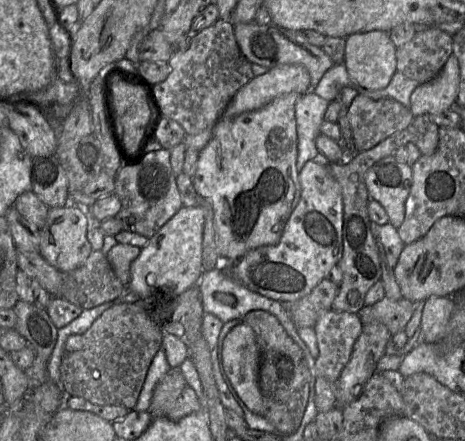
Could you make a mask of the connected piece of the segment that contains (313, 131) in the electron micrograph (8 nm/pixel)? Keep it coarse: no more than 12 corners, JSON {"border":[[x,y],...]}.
{"border":[[312,89],[296,101],[299,171],[317,149],[329,103]]}

